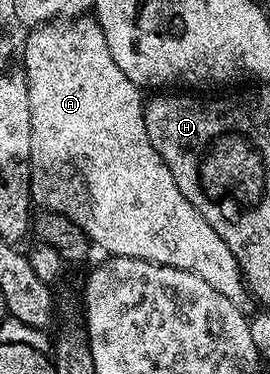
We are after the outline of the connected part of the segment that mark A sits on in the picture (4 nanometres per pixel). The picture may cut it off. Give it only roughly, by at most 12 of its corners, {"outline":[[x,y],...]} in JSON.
{"outline":[[96,18],[24,42],[33,203],[250,298]]}

